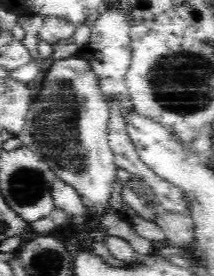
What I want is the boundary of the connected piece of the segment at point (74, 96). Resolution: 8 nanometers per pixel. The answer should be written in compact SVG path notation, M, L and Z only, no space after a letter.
M77 54L56 60L48 72L41 75L34 88L33 103L25 117L24 127L18 137L22 145L32 148L37 152L46 165L54 171L57 178L71 185L76 193L83 199L84 207L91 215L91 221L99 223L102 231L106 231L108 238L113 236L125 239L134 249L146 253L152 251L152 242L136 235L132 226L122 217L116 209L112 209L112 193L116 187L118 175L118 164L115 159L113 148L109 144L109 115L110 107L102 98L98 78L90 71L86 59Z

